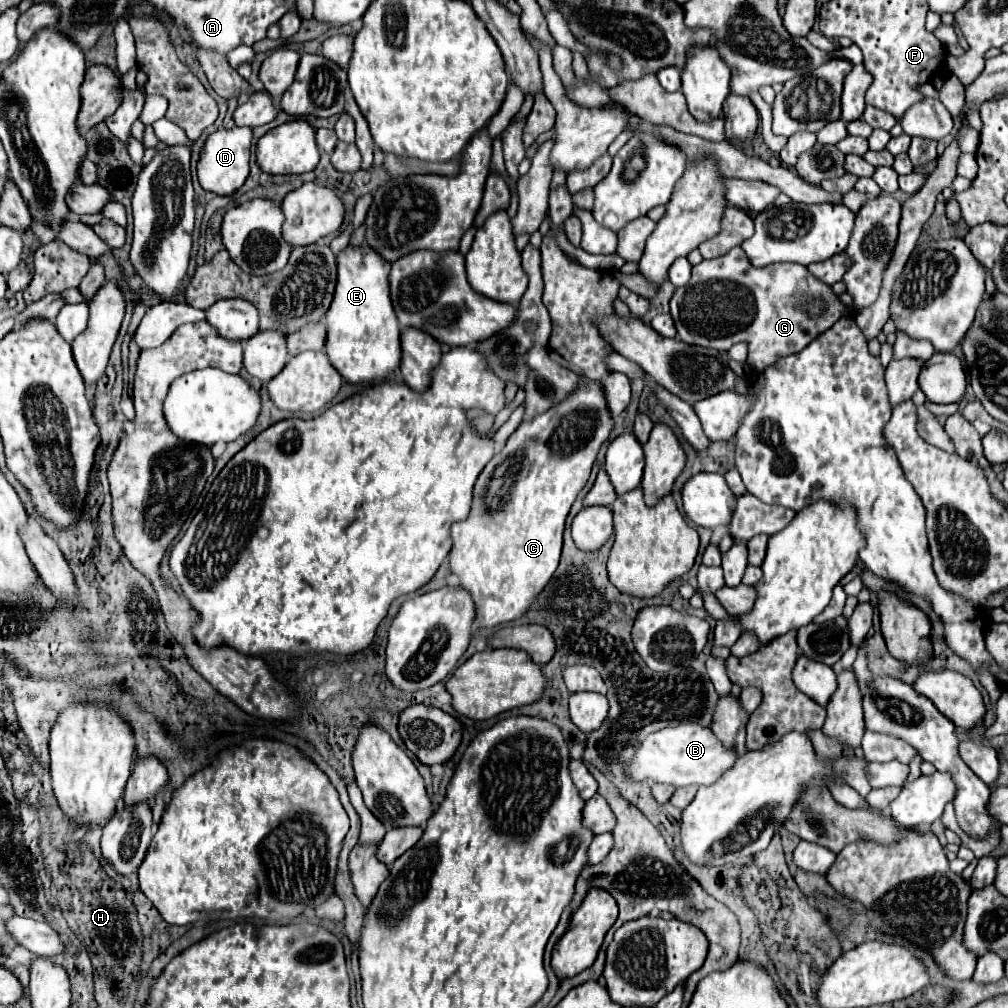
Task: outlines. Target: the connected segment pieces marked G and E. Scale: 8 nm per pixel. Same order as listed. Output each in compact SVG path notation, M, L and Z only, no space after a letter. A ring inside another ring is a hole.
M734 247L730 253L708 259L692 267L692 277L688 285L674 291L670 301L670 315L674 319L678 337L688 345L710 347L718 351L728 351L736 343L748 345L748 367L754 371L764 371L768 365L776 361L776 357L786 357L802 351L810 341L814 341L820 333L830 329L844 313L844 305L832 293L830 285L824 285L818 279L812 279L808 269L794 263L774 263L768 267L754 267L742 247ZM822 301L822 313L810 315L804 303Z
M362 245L360 249L346 247L338 257L338 283L334 301L326 313L328 321L328 335L326 335L326 355L334 369L344 377L346 383L358 385L358 383L370 383L370 381L382 381L388 379L402 361L402 349L400 349L400 327L398 319L392 309L390 291L388 291L388 273L390 263L372 253L368 245Z

